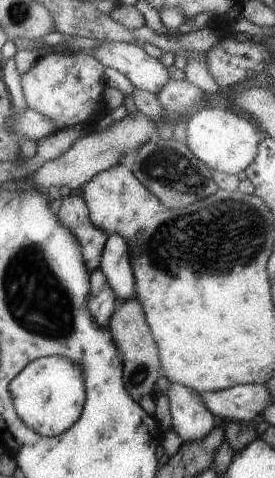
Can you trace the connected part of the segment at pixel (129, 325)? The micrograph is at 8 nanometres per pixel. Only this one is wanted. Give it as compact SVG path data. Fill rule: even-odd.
M129 297L129 299L118 303L111 319L109 319L108 327L119 353L123 357L123 381L127 393L131 395L131 399L135 399L139 403L143 395L153 393L153 387L155 387L157 379L162 376L159 349L157 349L157 343L153 339L153 333L151 333L145 319L145 311L139 305L139 301L135 297Z

